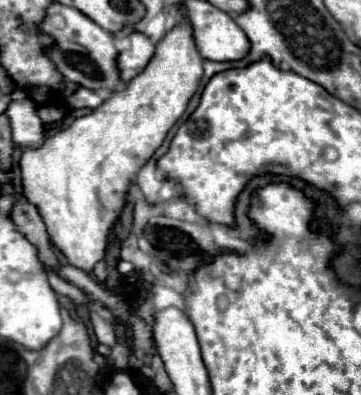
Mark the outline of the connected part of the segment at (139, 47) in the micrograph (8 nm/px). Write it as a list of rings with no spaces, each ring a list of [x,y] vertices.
[[[133,31],[131,35],[133,35],[133,47],[129,51],[123,51],[119,57],[119,65],[121,65],[123,77],[127,81],[137,77],[147,67],[151,57],[155,55],[155,45],[145,33]]]

